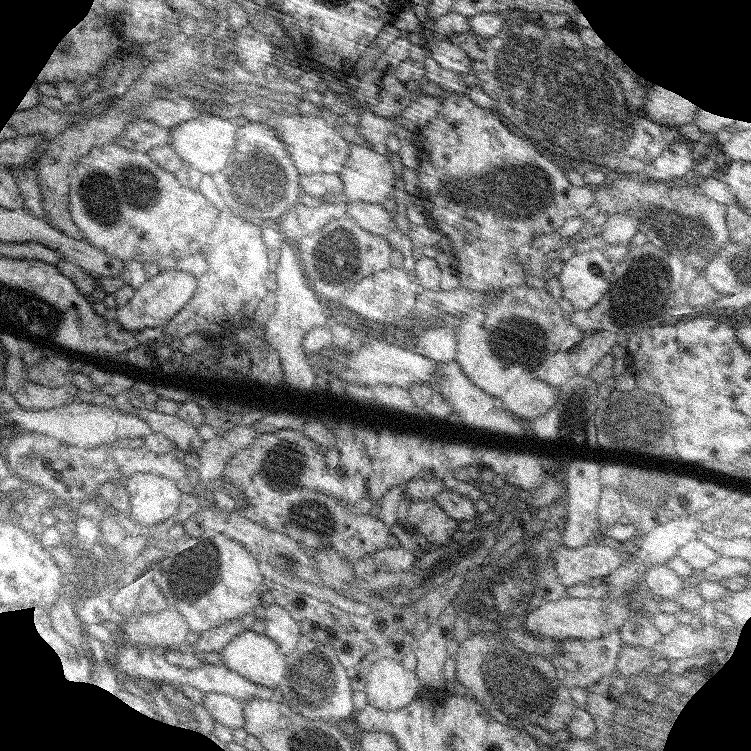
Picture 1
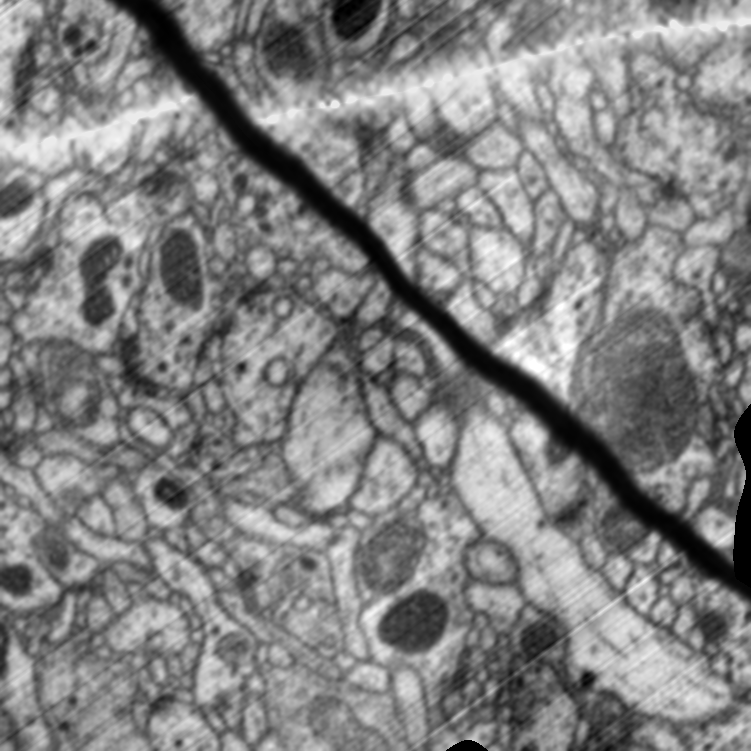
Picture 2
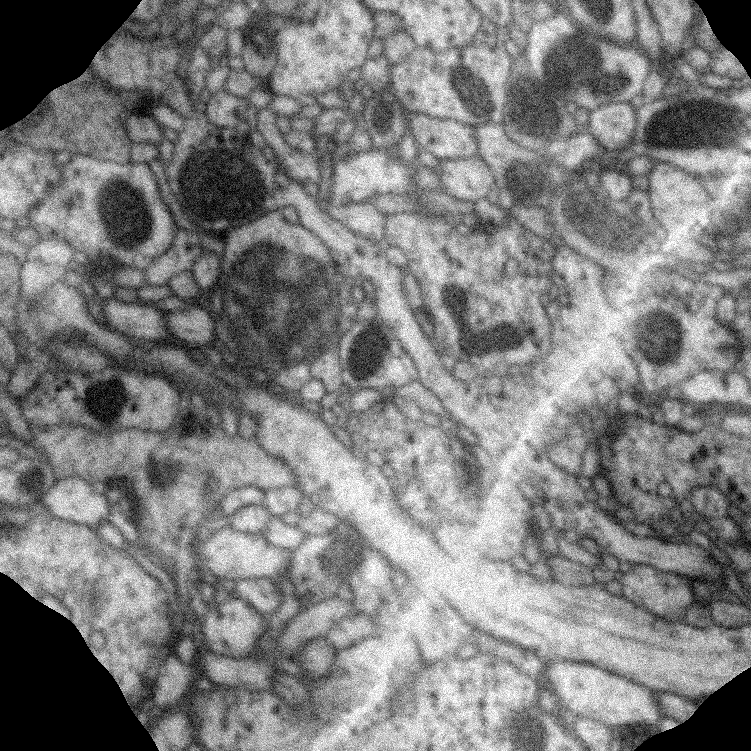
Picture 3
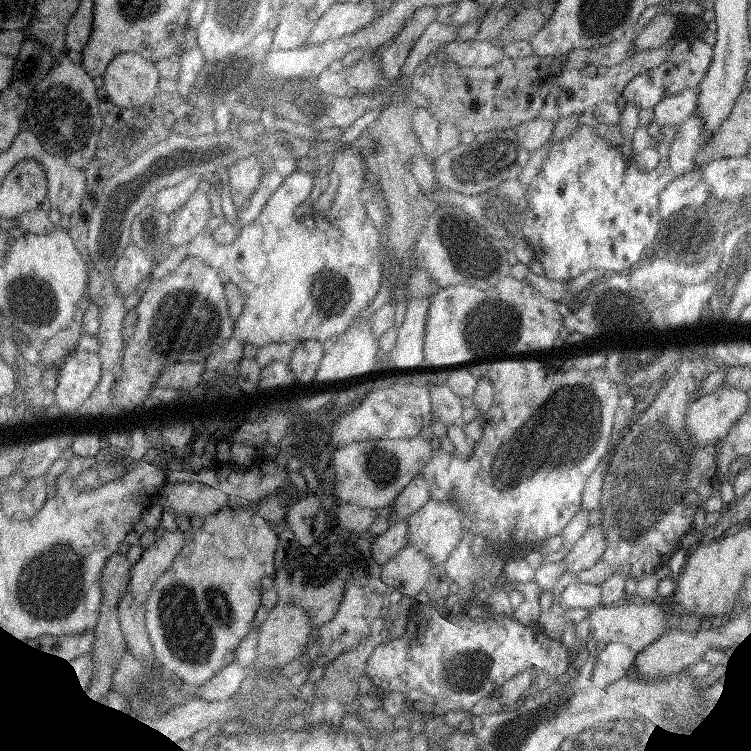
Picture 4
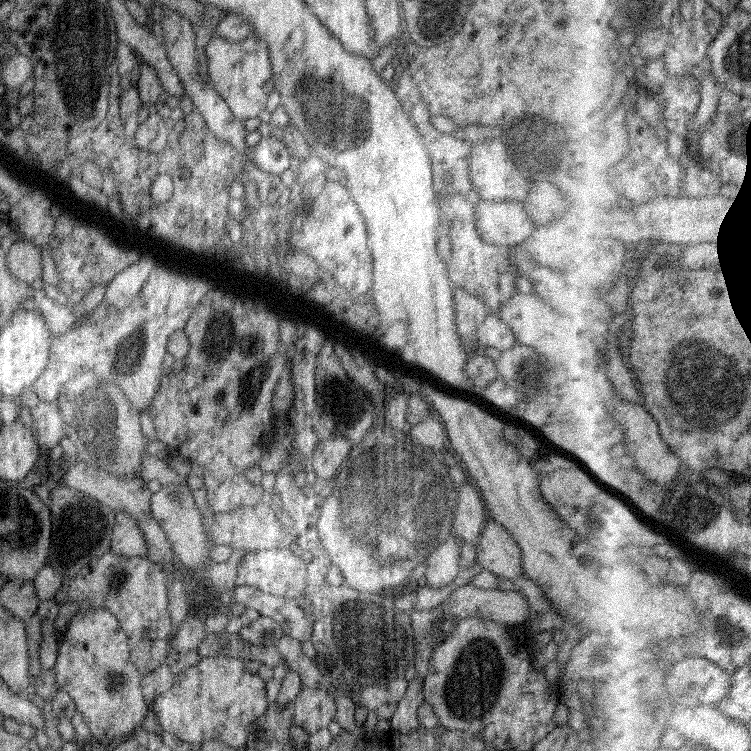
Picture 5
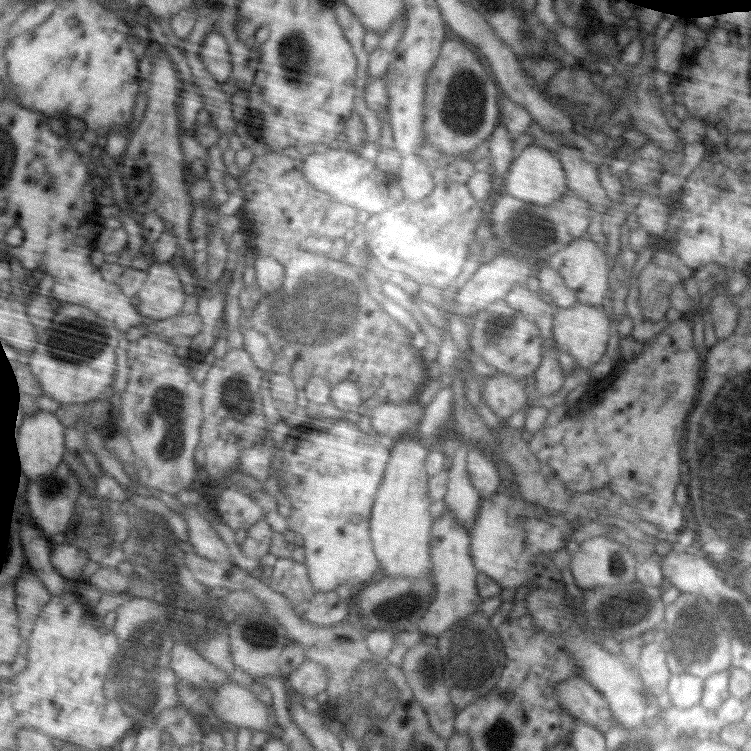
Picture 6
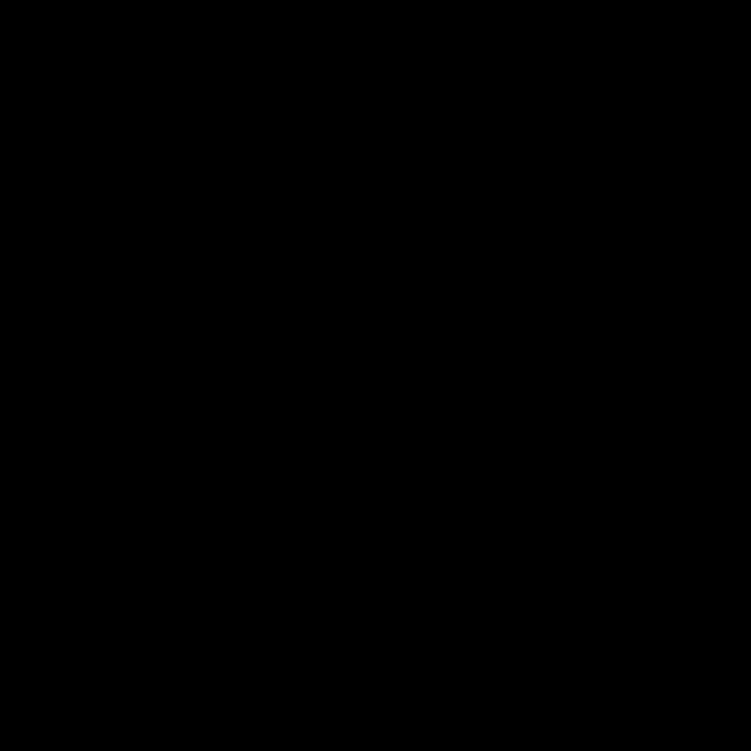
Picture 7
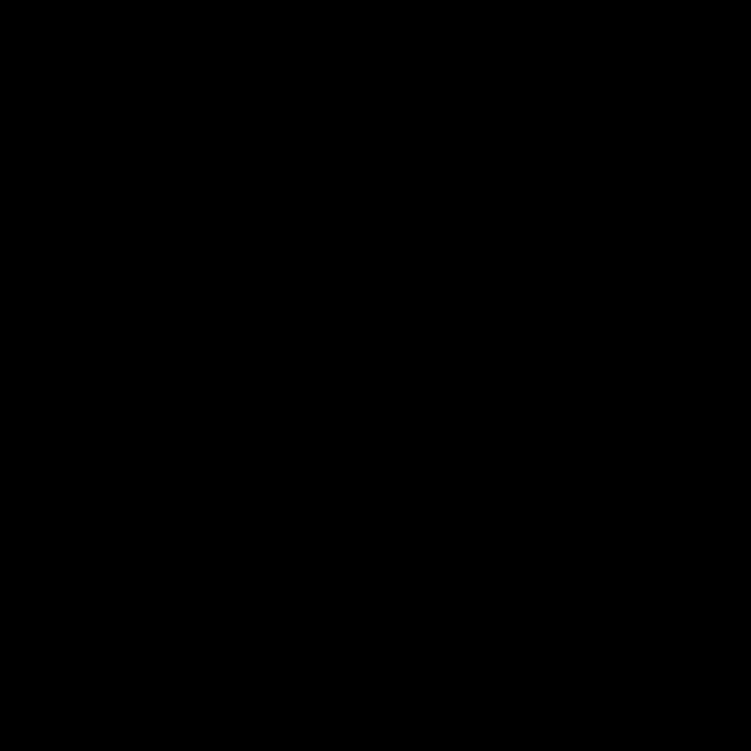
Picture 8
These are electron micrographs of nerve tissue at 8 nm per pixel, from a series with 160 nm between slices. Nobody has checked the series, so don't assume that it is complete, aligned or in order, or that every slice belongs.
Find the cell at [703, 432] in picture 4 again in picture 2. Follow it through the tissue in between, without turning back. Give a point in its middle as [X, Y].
[717, 532]

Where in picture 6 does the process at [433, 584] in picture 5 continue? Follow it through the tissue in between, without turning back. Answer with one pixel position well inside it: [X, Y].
[454, 577]

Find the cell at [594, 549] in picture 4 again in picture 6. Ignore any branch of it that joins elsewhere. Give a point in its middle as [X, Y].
[725, 314]

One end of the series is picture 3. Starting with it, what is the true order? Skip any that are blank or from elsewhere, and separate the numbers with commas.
3, 5, 2, 6, 1, 4

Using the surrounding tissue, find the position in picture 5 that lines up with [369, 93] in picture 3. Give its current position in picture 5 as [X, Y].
[202, 631]

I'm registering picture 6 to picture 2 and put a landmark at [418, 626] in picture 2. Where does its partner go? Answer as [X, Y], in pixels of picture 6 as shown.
[506, 746]

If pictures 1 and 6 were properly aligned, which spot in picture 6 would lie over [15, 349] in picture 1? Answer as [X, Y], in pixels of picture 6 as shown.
[225, 98]

